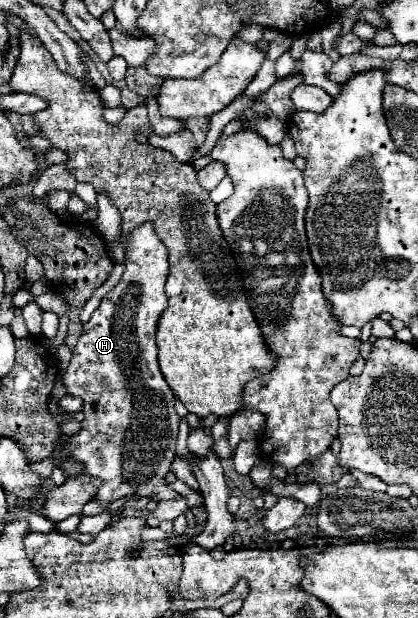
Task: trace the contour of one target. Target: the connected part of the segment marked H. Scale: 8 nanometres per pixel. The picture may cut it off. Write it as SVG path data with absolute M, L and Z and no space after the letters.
M97 195L97 207L99 215L93 221L93 229L103 239L119 241L127 249L129 259L125 261L125 273L121 281L103 297L93 317L83 325L83 333L77 345L73 347L71 363L59 377L59 381L67 389L67 395L79 397L83 401L81 413L85 419L81 421L79 433L61 435L63 443L55 445L53 461L61 461L59 467L63 467L65 461L77 461L83 467L83 473L101 479L101 487L95 495L95 501L103 509L107 509L113 501L129 499L133 495L147 501L163 501L177 497L177 493L169 489L165 475L171 471L171 463L177 457L175 445L181 419L173 405L175 395L159 369L157 345L155 345L157 321L161 313L167 309L167 295L165 295L165 279L169 273L167 249L151 231L151 223L141 225L139 229L133 231L133 235L121 239L119 211L115 209L115 205L111 205L111 201L107 201L107 195Z

